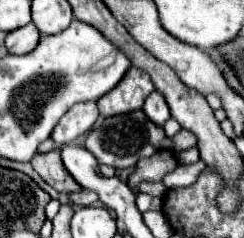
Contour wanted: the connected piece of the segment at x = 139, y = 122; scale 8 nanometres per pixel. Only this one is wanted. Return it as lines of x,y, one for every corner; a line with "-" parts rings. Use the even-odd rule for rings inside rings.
132,111
132,113
114,115
114,117
104,119
102,125
94,127
88,133
84,147
96,157
98,163
110,165
114,169
126,169
126,167
134,167
138,159
154,155
160,149
162,139
164,139
162,127
152,125
152,121
148,121
148,117
144,117
142,111

